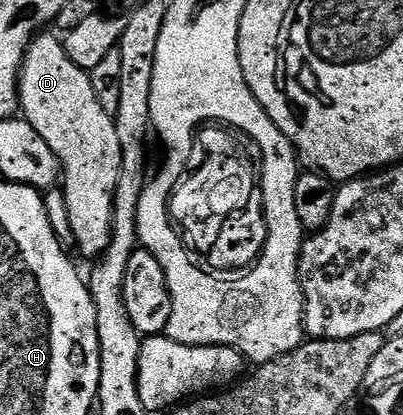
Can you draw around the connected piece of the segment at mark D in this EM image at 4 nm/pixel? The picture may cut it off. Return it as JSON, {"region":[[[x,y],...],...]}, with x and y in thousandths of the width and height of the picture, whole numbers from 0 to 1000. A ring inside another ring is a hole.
{"region":[[[124,80],[94,82],[92,92],[72,106],[62,123],[62,149],[52,154],[52,195],[47,202],[47,267],[50,275],[79,301],[87,320],[97,320],[97,330],[107,330],[107,340],[117,340],[122,357],[139,369],[141,390],[149,410],[156,414],[156,458],[161,482],[166,484],[166,513],[176,523],[176,561],[191,583],[189,602],[203,605],[221,622],[221,629],[238,627],[258,614],[266,590],[275,581],[275,561],[280,559],[280,477],[285,475],[285,455],[295,436],[295,417],[305,398],[305,369],[295,359],[295,320],[283,280],[270,277],[256,253],[246,253],[246,234],[236,234],[236,214],[226,214],[226,195],[221,193],[221,173],[196,166],[196,157],[186,157],[186,147],[176,147],[176,137],[166,137],[161,125],[161,106],[149,92],[141,94]]]}

